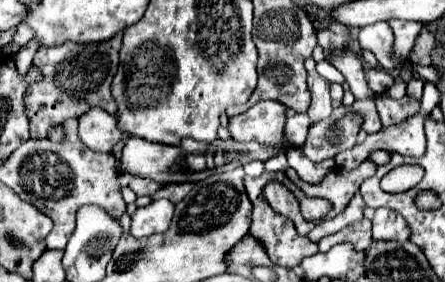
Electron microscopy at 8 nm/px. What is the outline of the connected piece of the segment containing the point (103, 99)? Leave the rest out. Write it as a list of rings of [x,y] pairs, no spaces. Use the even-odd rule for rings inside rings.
[[[123,33],[115,35],[115,39],[109,39],[107,43],[65,43],[63,47],[41,49],[41,73],[45,79],[39,83],[39,89],[29,89],[25,99],[33,139],[49,139],[51,127],[61,125],[69,117],[79,117],[95,105],[103,107],[109,113],[115,113],[115,101],[111,99],[111,81],[119,67],[121,37]]]

